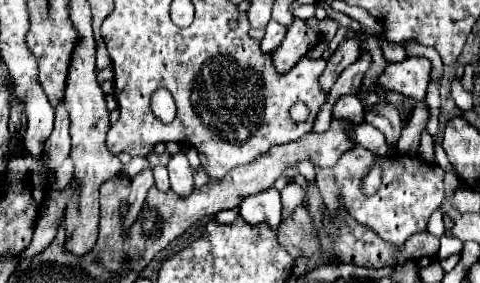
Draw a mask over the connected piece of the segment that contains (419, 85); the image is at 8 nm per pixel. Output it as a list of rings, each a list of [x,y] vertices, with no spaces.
[[[411,56],[405,62],[389,64],[379,76],[379,86],[413,98],[417,102],[425,100],[427,88],[431,84],[431,62],[427,58]]]

